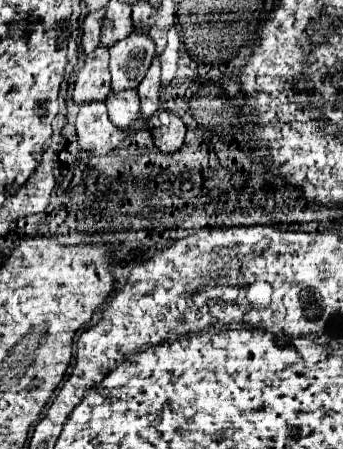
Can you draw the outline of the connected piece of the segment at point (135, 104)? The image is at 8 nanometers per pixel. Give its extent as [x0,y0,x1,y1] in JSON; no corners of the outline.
[104,90,140,128]

